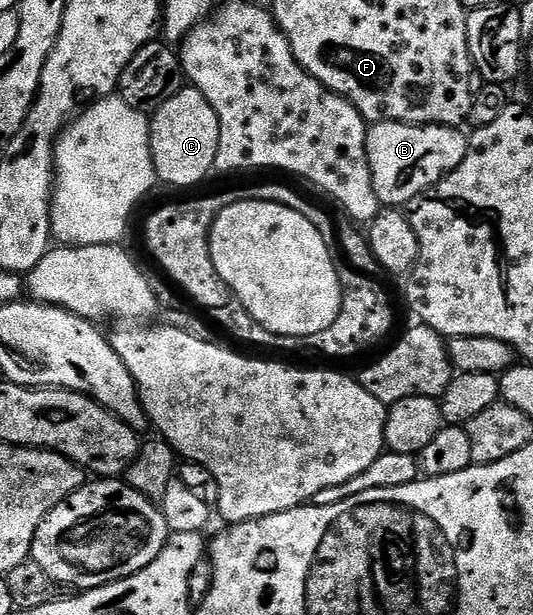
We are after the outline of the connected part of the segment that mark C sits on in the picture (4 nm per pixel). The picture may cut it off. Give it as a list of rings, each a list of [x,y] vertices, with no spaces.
[[[191,84],[185,85],[183,90],[179,90],[162,108],[158,108],[156,113],[150,118],[150,148],[152,149],[152,159],[156,169],[156,177],[161,183],[168,186],[196,186],[209,173],[213,173],[216,165],[216,153],[220,147],[220,125],[218,116],[214,108],[210,108],[210,100],[202,96],[202,92],[195,90]]]

